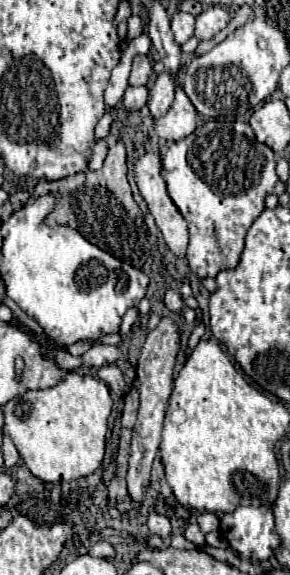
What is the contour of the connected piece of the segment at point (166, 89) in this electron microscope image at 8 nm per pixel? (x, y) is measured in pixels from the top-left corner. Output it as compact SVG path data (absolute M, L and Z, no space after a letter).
M163 72L157 76L153 88L149 90L151 116L163 116L171 108L175 88L177 88L177 74L171 76L171 72Z

